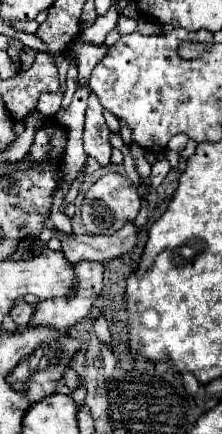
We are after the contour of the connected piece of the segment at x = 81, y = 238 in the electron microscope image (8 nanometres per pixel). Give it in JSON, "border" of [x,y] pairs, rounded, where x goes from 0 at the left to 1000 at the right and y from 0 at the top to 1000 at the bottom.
{"border":[[[568,514],[532,537],[514,541],[288,541],[261,528],[225,532],[198,528],[180,537],[189,555],[216,555],[234,546],[234,537],[252,537],[279,555],[288,569],[288,588],[315,606],[351,606],[351,601],[486,601],[514,592],[541,592],[577,578],[595,578],[622,560],[622,523],[604,514]]]}

